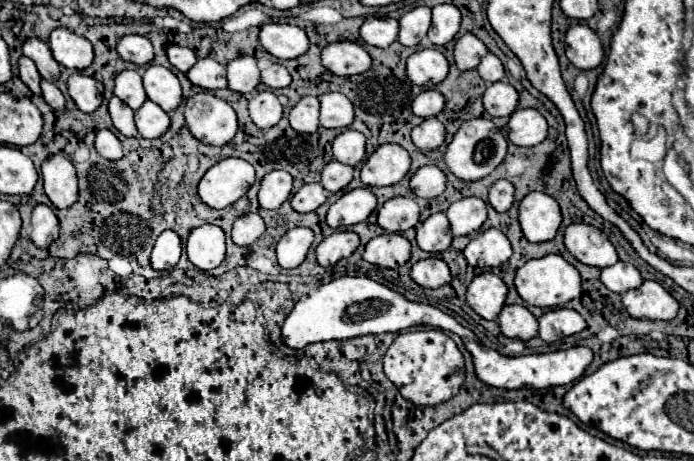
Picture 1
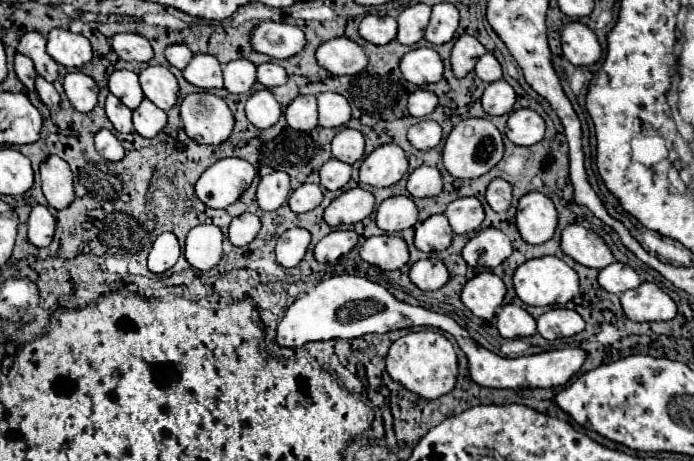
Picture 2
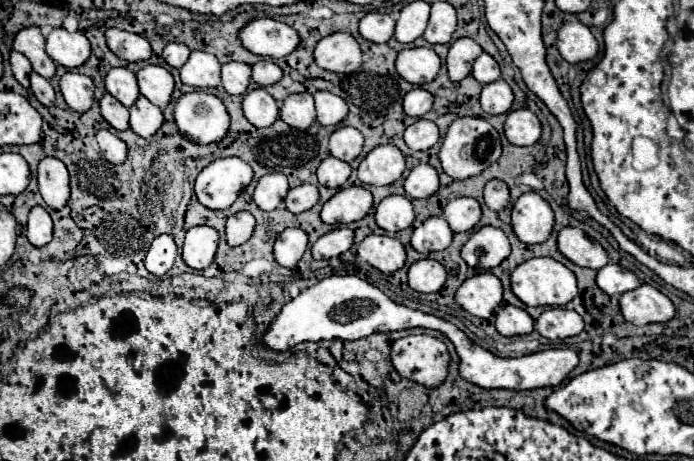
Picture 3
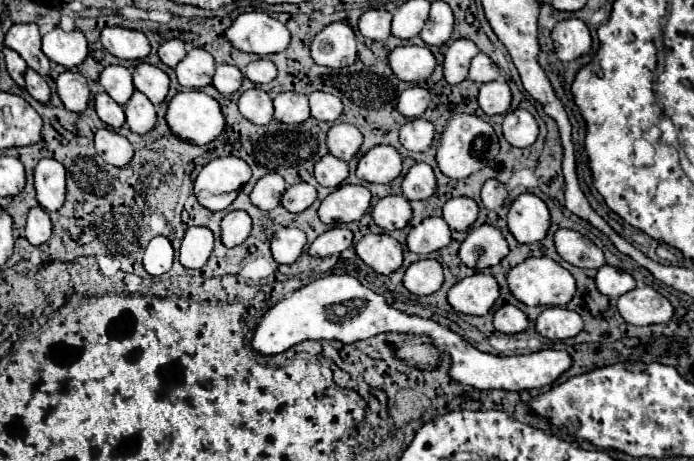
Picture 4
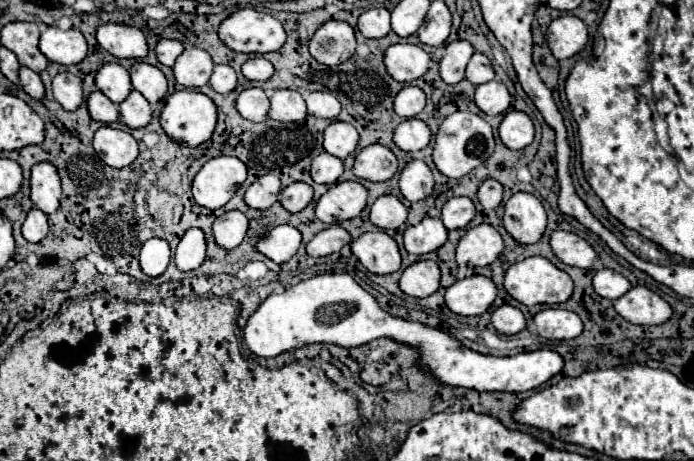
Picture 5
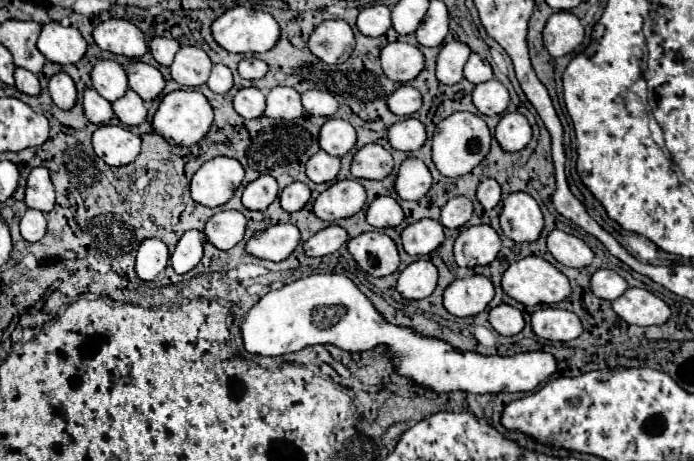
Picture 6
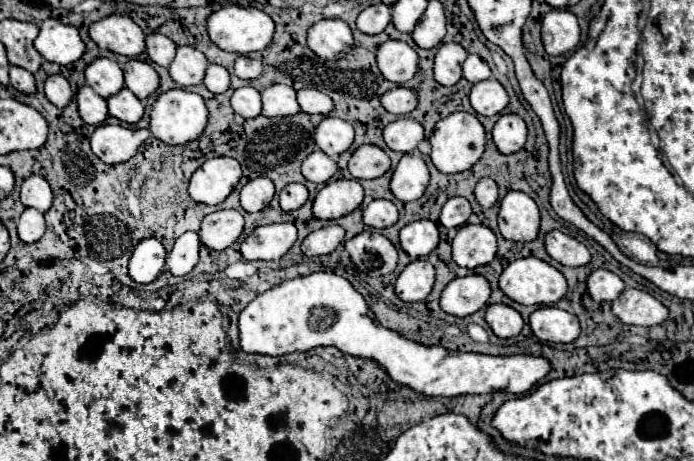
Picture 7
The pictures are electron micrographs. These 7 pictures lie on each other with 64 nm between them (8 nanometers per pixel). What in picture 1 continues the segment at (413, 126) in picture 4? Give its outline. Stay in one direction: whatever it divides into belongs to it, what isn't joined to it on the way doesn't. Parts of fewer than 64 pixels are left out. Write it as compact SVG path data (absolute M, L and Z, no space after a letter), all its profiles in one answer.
M428 118L412 130L412 142L422 152L430 152L430 150L440 148L444 144L444 140L446 140L446 128L436 118Z

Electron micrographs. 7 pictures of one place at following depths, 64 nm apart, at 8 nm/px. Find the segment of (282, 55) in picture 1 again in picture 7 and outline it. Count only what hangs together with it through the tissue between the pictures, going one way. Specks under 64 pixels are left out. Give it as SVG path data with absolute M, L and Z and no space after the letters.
M226 4L220 10L212 12L212 16L208 18L210 40L222 50L236 52L236 54L242 54L242 56L268 48L268 44L272 42L274 30L276 30L276 24L266 12L262 12L258 8L242 8L238 4Z

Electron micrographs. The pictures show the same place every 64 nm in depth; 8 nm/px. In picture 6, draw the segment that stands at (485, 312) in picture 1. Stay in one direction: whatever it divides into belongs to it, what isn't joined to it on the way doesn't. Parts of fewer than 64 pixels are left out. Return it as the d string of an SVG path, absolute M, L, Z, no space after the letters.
M466 276L454 280L444 290L444 306L454 316L474 316L486 310L494 298L494 286L486 276Z

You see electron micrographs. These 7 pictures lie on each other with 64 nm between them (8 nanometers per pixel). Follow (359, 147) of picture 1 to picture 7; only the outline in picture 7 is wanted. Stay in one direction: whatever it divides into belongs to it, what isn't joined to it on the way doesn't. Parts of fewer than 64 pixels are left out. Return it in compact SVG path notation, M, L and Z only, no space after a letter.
M326 116L318 128L316 128L316 146L328 154L328 156L338 156L342 152L346 152L352 142L354 142L354 128L346 122L340 120L336 116Z

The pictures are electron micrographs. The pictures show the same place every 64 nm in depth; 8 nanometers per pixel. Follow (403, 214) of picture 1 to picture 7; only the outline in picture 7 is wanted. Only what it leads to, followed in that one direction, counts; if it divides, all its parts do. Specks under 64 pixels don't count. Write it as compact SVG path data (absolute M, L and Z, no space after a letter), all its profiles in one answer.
M372 200L366 208L364 208L364 224L372 226L372 228L388 228L392 224L398 222L398 208L394 202L390 200Z

